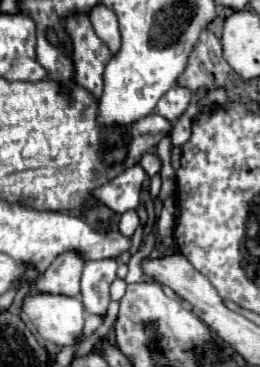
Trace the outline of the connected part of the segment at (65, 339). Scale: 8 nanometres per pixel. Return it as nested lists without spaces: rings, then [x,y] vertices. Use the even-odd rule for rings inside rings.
[[[31,294],[23,302],[23,312],[35,324],[39,336],[57,346],[73,346],[83,336],[85,310],[79,298]]]

